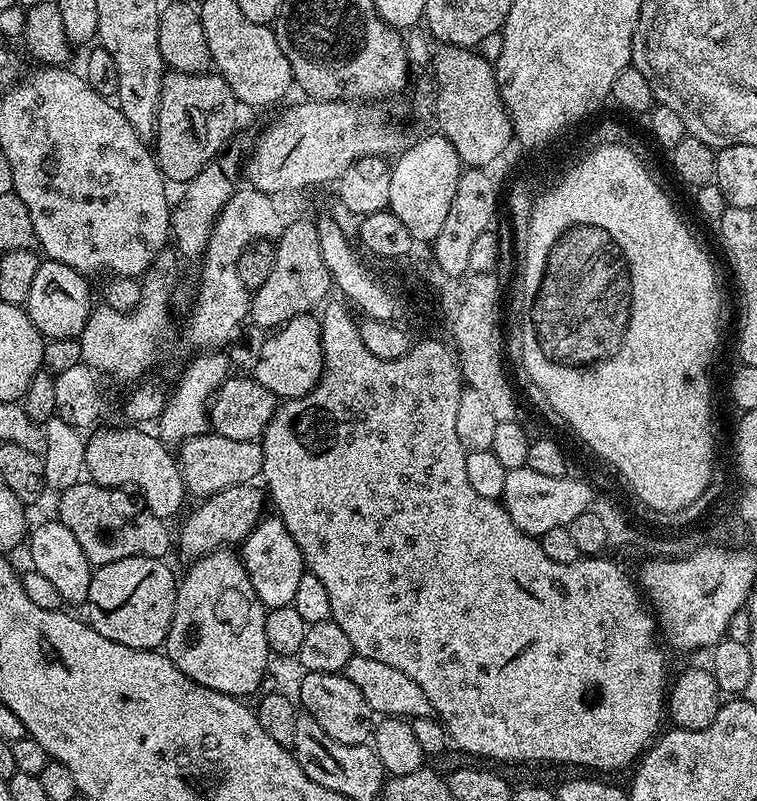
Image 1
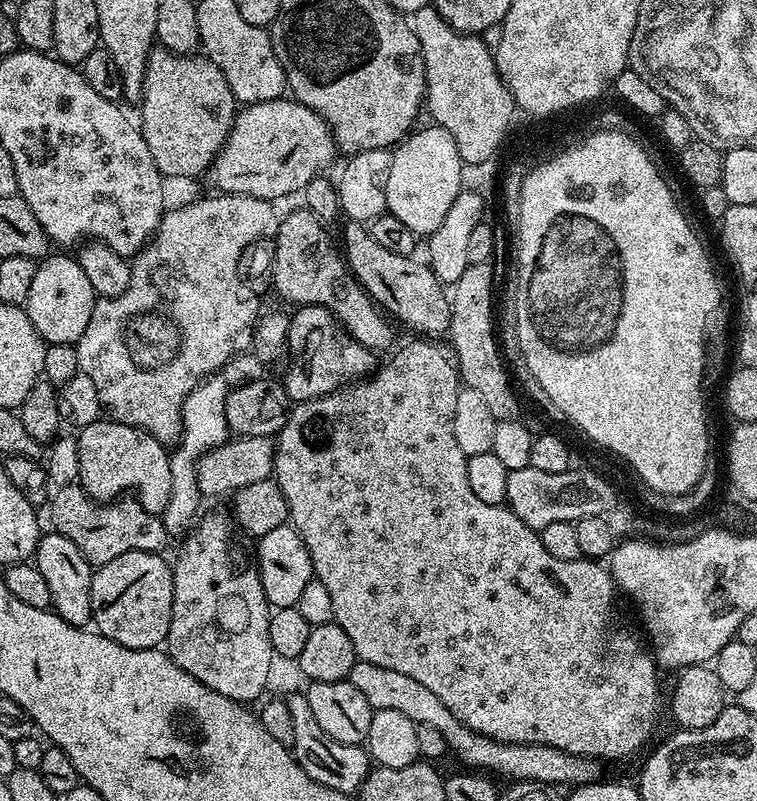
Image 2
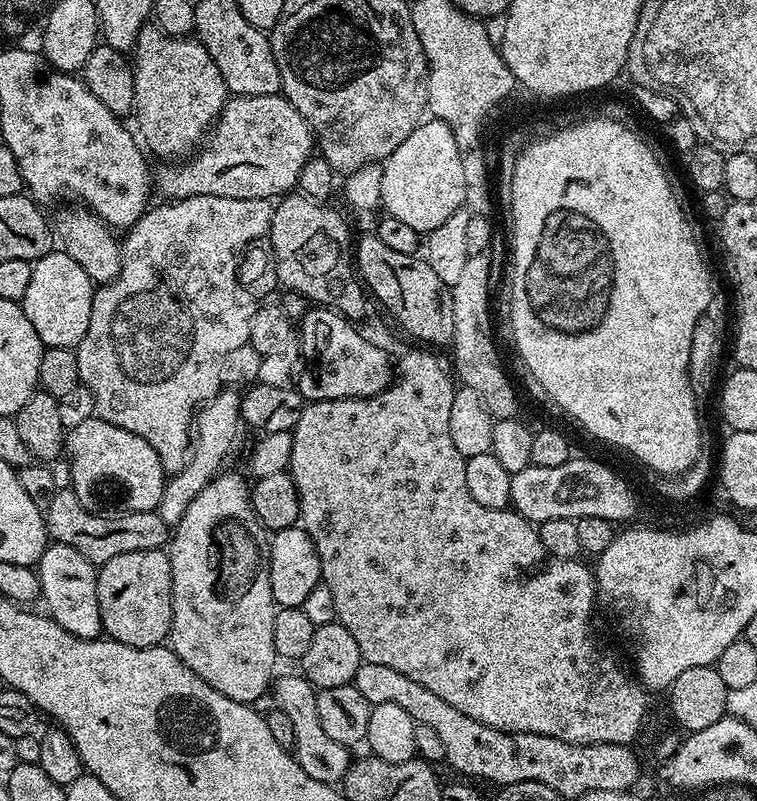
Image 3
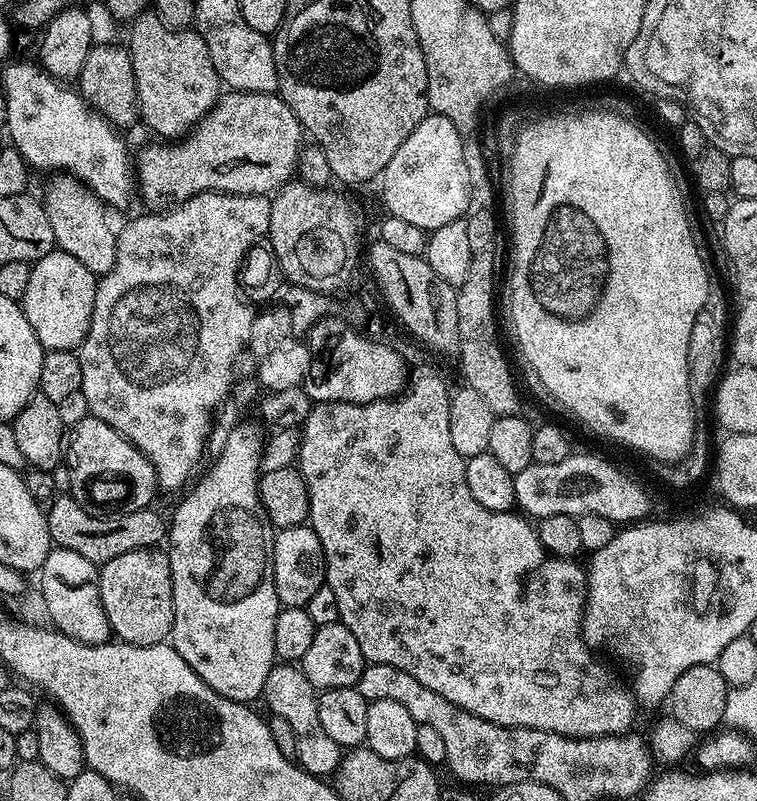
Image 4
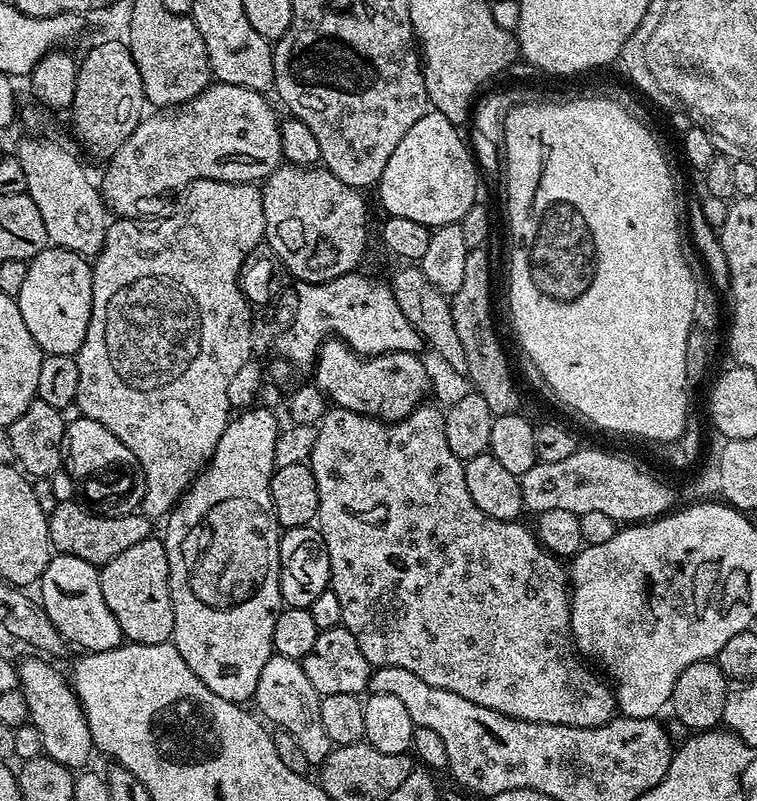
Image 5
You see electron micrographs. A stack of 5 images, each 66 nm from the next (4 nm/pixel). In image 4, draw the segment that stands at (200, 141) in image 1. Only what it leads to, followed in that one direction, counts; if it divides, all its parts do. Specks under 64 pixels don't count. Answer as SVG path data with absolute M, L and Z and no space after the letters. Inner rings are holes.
M145 10L131 21L132 33L128 36L126 47L130 53L130 62L134 66L134 82L138 90L140 116L160 138L176 138L198 124L201 117L207 115L209 109L216 105L222 95L222 81L218 70L214 70L214 62L210 58L210 50L199 32L192 28L168 28L159 20L155 11Z

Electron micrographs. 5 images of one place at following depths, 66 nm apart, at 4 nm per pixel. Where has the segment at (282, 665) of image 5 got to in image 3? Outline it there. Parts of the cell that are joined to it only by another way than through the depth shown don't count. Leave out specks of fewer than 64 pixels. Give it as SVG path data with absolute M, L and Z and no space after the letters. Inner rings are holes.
M302 674L296 676L275 677L270 688L270 697L274 703L275 711L286 714L294 726L294 755L298 766L323 784L339 785L348 773L350 763L349 749L345 745L334 742L326 730L322 730L322 722L318 722L318 706L316 705L317 689L313 688L310 681Z

